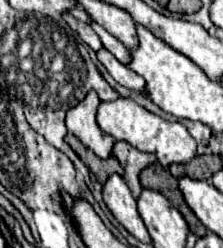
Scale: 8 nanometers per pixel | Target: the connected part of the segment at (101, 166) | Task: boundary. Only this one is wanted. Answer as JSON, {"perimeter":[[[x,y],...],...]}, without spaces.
{"perimeter":[[[68,134],[66,142],[68,142],[68,144],[72,146],[72,150],[84,160],[84,164],[90,168],[90,172],[94,174],[94,178],[96,178],[100,184],[104,184],[110,174],[120,174],[120,176],[124,174],[120,162],[118,162],[114,156],[110,156],[108,160],[100,160],[90,148],[84,148],[84,144],[80,144],[80,140],[76,140],[76,136],[72,136],[72,134]]]}

